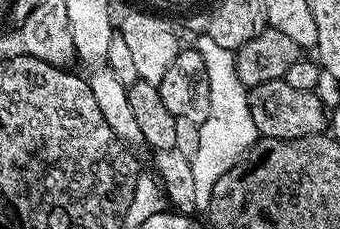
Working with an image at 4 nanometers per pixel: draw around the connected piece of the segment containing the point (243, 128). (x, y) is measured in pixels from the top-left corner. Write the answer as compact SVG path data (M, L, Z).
M208 32L198 37L195 48L203 56L203 64L207 64L207 84L211 96L207 120L200 123L199 150L191 160L195 172L195 200L198 207L205 208L209 205L215 180L219 180L223 172L227 172L229 167L234 166L257 143L259 135L255 120L251 120L247 87L237 75L234 51L215 44Z

